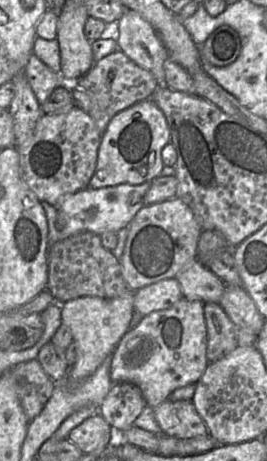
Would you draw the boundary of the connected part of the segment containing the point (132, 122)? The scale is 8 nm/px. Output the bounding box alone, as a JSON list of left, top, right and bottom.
[88,99,170,188]

